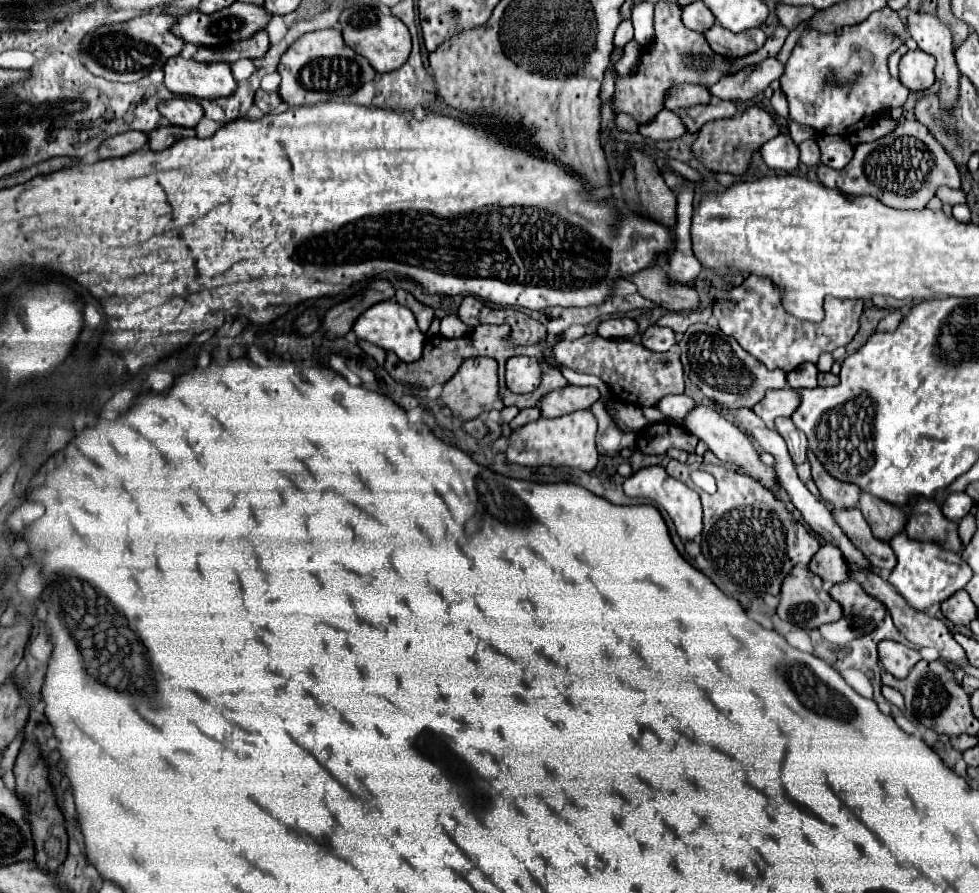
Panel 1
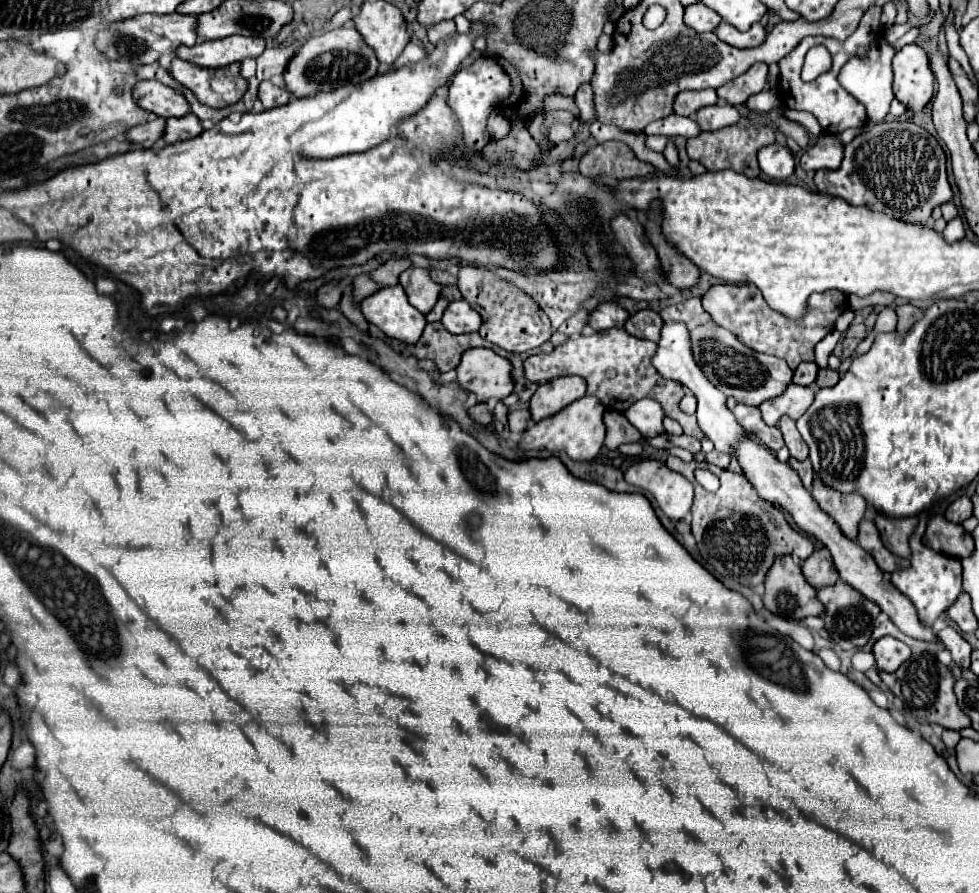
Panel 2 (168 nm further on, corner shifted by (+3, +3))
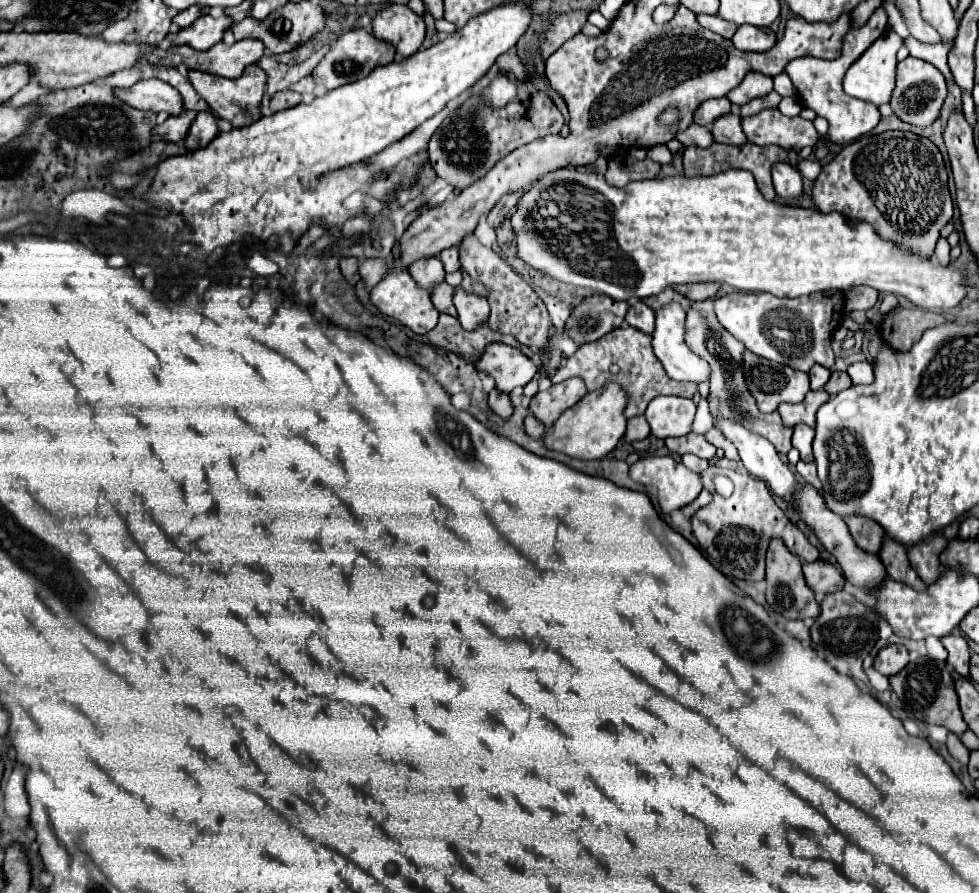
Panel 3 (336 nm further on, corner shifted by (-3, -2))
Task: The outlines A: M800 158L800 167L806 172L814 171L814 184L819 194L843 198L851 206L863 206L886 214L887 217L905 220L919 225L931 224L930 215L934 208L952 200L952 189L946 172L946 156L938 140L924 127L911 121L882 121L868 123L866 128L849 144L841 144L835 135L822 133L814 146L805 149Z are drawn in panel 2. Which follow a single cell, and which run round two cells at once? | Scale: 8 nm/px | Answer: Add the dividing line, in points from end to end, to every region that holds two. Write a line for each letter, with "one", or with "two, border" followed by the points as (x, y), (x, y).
A: two, border (843, 145), (841, 161), (837, 168), (822, 167), (815, 171)

